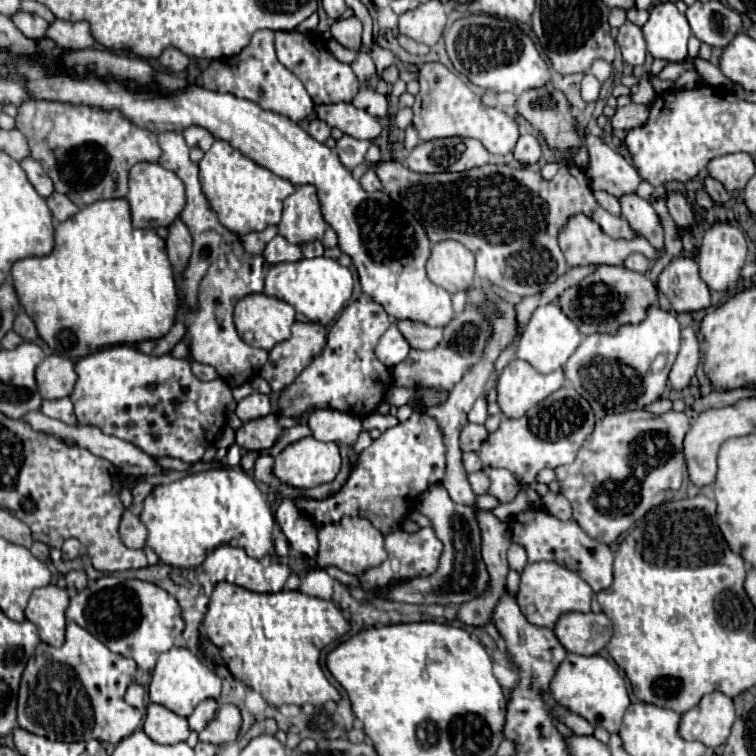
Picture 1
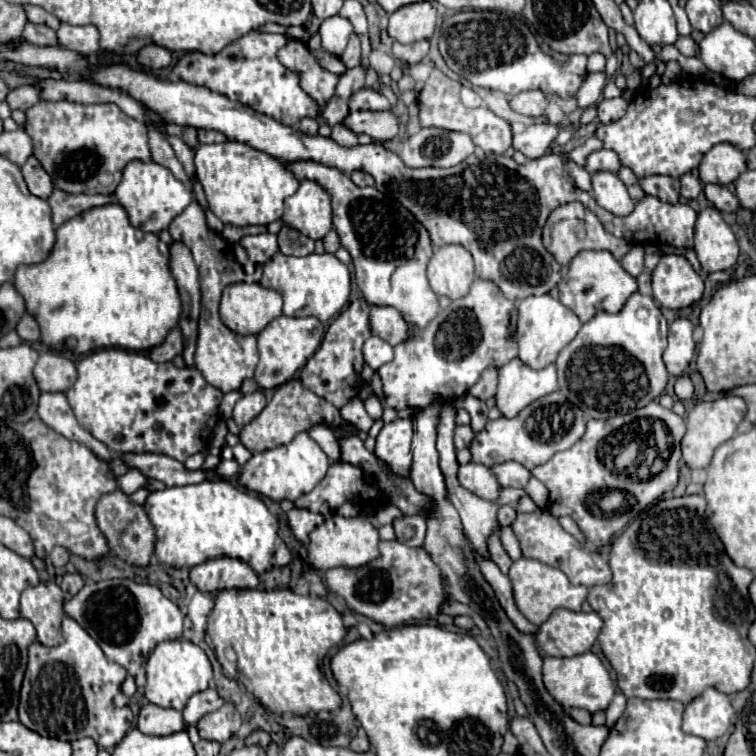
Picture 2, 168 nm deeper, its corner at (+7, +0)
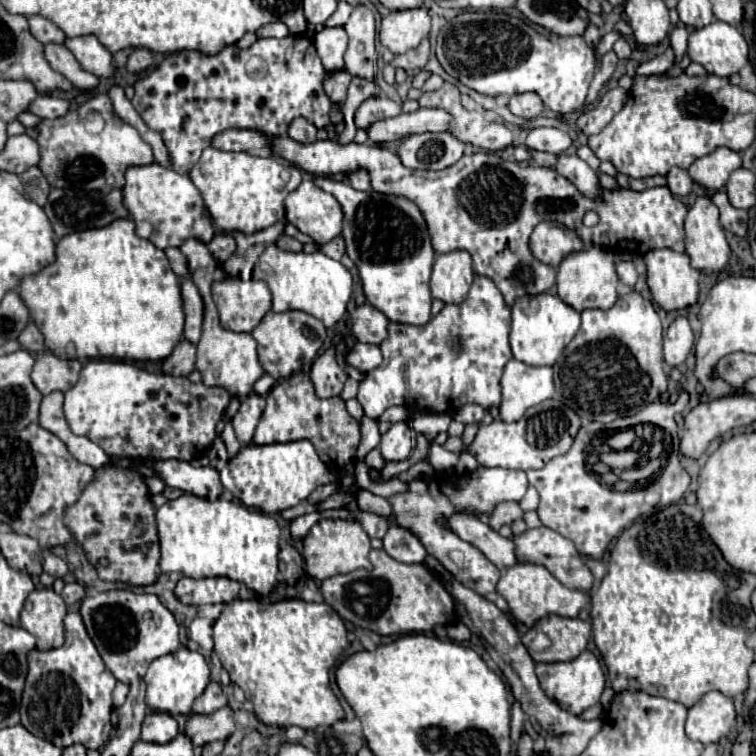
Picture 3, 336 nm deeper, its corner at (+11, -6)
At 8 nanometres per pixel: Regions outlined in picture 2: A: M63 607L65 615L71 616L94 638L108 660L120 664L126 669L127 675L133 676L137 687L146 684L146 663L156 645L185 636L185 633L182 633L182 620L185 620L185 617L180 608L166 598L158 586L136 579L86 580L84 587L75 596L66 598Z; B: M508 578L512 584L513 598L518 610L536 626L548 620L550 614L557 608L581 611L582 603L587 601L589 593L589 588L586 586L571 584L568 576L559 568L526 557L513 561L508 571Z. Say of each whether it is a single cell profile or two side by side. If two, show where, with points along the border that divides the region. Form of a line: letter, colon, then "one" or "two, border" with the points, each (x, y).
A: one
B: one

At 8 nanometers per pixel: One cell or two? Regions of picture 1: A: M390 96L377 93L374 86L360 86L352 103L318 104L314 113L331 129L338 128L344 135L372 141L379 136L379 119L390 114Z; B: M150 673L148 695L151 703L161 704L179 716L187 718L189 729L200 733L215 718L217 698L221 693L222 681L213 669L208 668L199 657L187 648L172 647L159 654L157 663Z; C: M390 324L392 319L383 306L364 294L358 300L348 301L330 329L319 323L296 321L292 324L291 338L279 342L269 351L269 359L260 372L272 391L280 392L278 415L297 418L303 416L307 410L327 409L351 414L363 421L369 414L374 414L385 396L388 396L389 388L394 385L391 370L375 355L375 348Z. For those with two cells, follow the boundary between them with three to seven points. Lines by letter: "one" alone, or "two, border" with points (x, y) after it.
A: two, border (351, 103), (365, 111), (378, 119)
B: two, border (215, 700), (213, 698), (205, 699), (187, 718)
C: two, border (328, 329), (322, 350), (280, 392)

